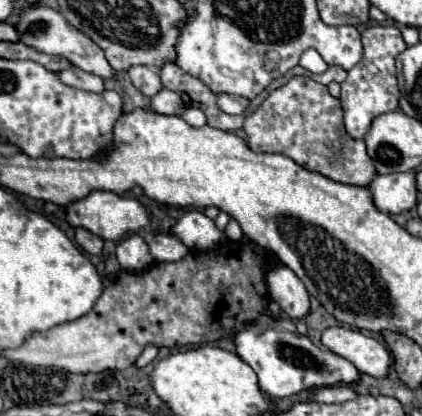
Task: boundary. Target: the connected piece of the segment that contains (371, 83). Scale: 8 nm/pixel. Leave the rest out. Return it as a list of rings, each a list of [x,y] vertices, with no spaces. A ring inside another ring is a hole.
[[[376,25],[376,27],[366,27],[362,31],[362,45],[364,45],[364,55],[362,61],[348,71],[346,81],[342,83],[342,93],[340,93],[340,103],[344,109],[344,125],[350,137],[354,139],[364,139],[368,133],[372,121],[388,111],[398,109],[398,85],[396,85],[396,59],[398,53],[406,49],[406,43],[402,41],[400,29],[394,25]]]

